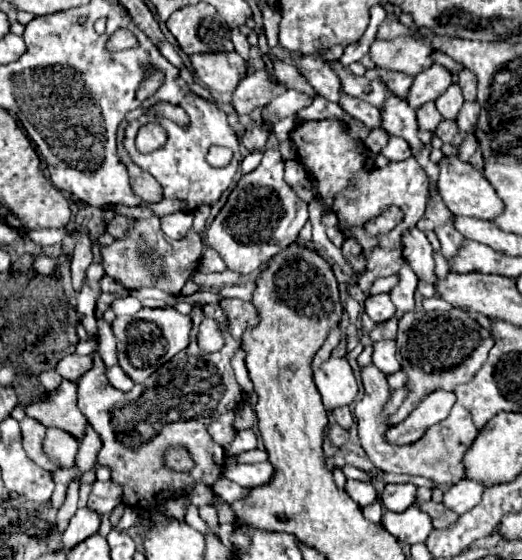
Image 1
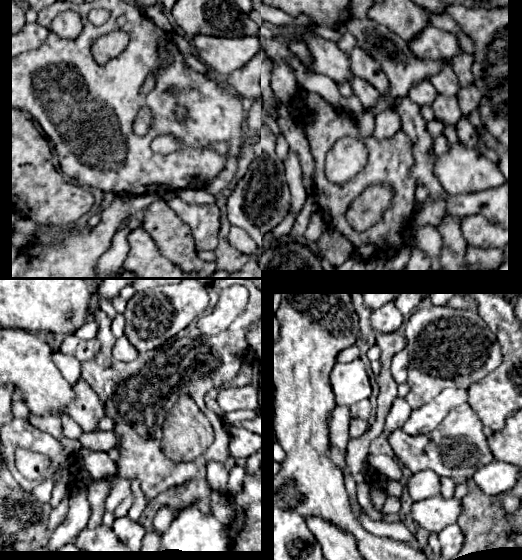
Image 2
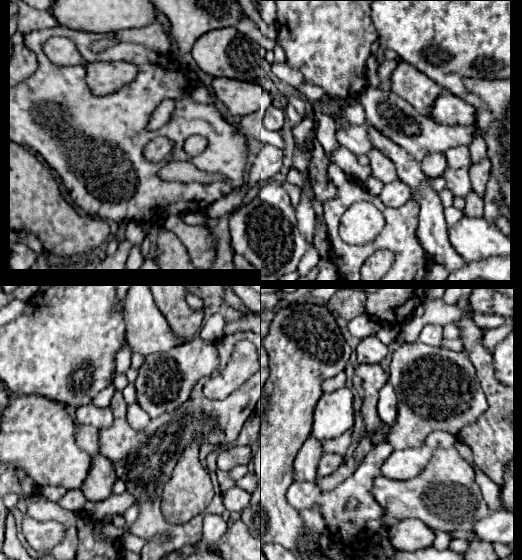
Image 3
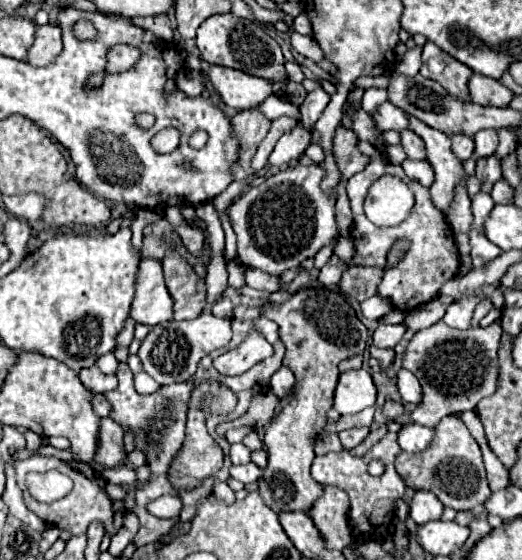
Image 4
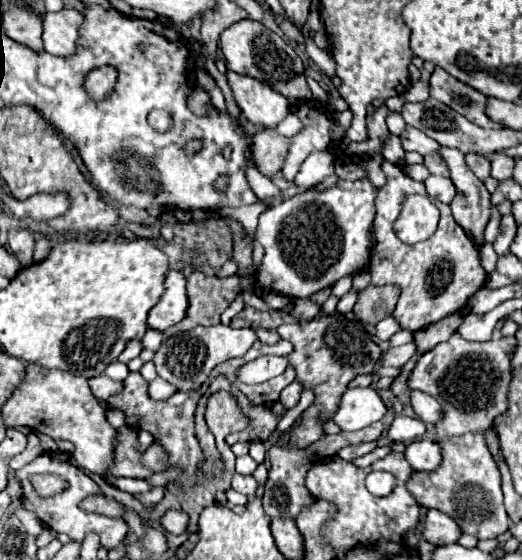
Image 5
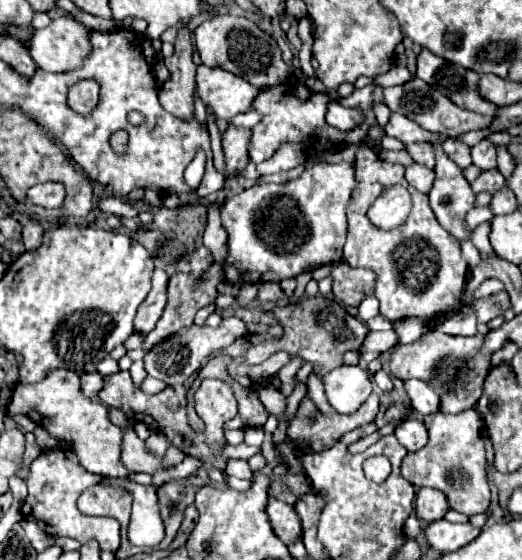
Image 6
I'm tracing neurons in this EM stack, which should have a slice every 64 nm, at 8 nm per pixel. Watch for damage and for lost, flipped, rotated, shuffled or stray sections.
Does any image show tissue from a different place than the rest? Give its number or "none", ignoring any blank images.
none

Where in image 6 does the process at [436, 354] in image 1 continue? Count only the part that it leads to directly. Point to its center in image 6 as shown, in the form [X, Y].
[451, 366]

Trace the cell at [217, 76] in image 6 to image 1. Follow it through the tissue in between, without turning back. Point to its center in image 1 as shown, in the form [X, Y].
[220, 72]

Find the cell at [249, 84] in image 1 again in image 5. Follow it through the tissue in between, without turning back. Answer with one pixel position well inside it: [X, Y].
[269, 149]

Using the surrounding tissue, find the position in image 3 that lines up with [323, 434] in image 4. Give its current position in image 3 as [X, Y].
[299, 460]

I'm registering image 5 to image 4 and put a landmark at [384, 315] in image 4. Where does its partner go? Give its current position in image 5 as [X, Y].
[400, 332]

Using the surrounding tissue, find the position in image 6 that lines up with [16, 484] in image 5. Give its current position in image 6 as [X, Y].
[17, 488]

